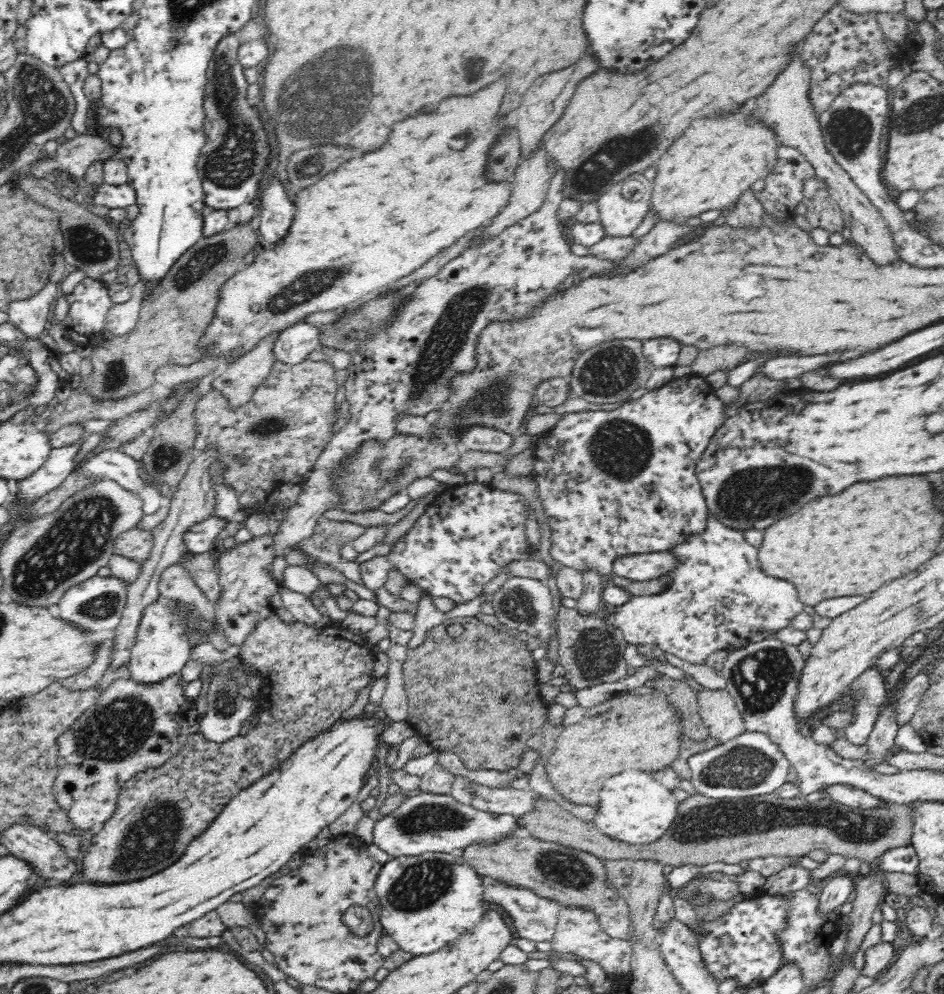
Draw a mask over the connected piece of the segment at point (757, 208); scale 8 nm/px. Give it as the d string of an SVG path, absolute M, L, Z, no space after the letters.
M748 189L731 207L730 213L725 218L725 224L732 228L760 226L762 214L764 214L764 207L757 199L757 193Z

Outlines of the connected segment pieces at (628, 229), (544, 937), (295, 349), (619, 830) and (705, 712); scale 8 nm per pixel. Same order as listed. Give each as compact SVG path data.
M632 174L597 198L599 223L606 237L630 236L650 208L652 181Z
M489 876L481 877L481 879L483 882L484 900L502 906L508 912L510 918L514 920L516 932L520 935L520 938L534 941L535 943L552 942L559 919L559 912L563 907L558 901L538 897L532 889L514 887L514 885L494 880L494 878Z
M303 320L279 333L274 344L274 358L278 363L295 365L322 343L321 327L305 323Z
M626 770L606 780L600 790L598 814L593 821L606 836L631 845L645 845L667 832L677 815L678 805L672 792L658 784L652 774Z
M703 688L699 690L697 705L699 715L713 740L725 743L727 740L747 732L741 712L727 689Z

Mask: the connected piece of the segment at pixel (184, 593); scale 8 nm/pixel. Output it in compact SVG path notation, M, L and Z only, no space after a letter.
M180 563L166 567L160 574L160 596L190 605L204 622L216 620L216 607L196 585L190 571Z

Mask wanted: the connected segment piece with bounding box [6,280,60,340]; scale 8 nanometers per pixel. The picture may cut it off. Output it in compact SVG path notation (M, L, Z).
M47 280L39 291L28 300L12 300L6 310L9 322L28 338L40 339L48 329L50 308L60 296L58 283Z

